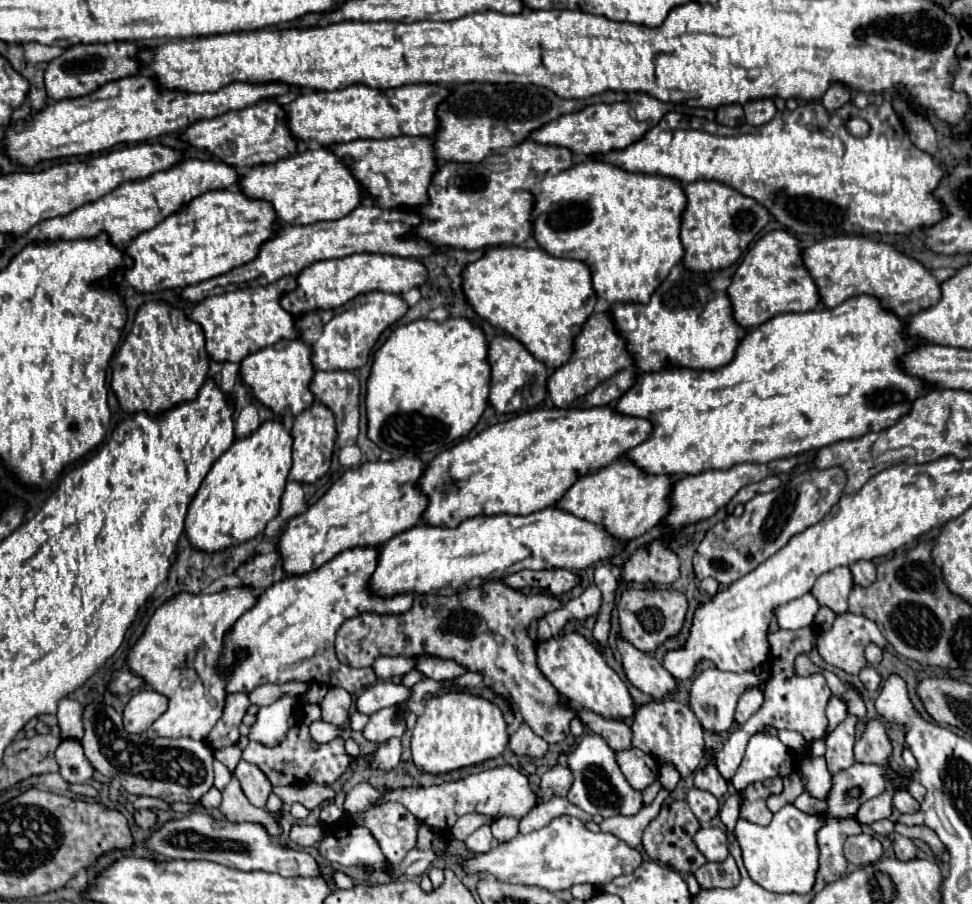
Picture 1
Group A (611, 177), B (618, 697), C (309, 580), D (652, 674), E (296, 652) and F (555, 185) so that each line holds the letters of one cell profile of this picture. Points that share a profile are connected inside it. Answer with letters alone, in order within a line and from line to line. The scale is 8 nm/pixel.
A F
B
C E
D

